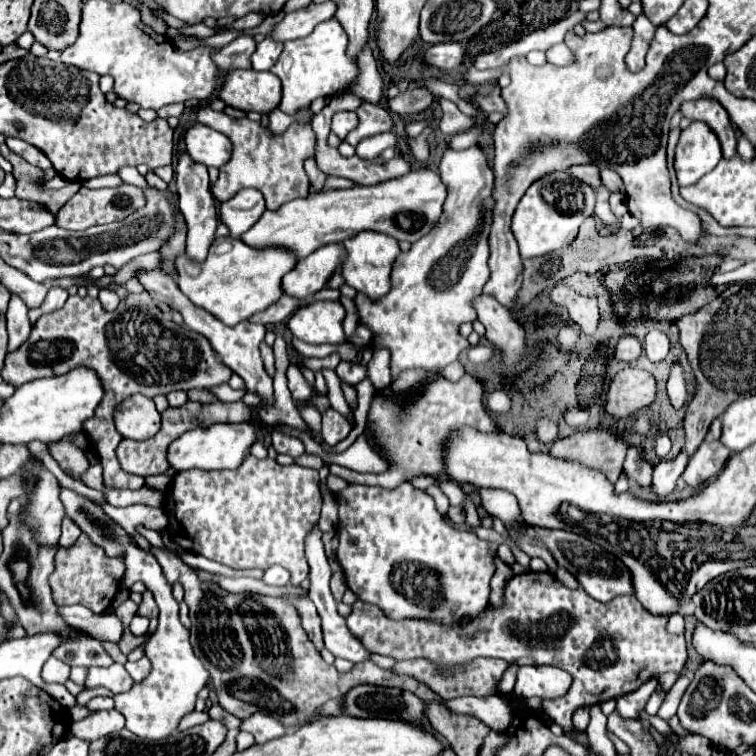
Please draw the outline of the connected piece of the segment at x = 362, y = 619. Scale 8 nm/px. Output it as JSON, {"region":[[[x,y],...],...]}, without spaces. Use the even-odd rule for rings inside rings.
{"region":[[[528,571],[522,575],[514,575],[506,581],[504,587],[504,603],[500,607],[488,605],[478,617],[464,619],[456,623],[454,627],[446,627],[444,623],[432,621],[432,619],[400,619],[394,621],[382,613],[380,607],[356,601],[352,613],[346,617],[350,631],[358,635],[358,639],[364,641],[364,647],[370,647],[370,651],[380,655],[390,655],[398,661],[404,659],[416,659],[416,657],[428,657],[432,661],[438,661],[442,665],[450,663],[464,663],[466,659],[474,657],[500,657],[506,661],[512,661],[514,665],[554,665],[572,675],[572,687],[564,697],[542,701],[542,711],[548,715],[548,719],[556,721],[566,735],[574,735],[580,745],[590,749],[590,741],[586,731],[578,731],[572,725],[572,715],[580,707],[590,707],[596,703],[602,703],[604,697],[622,697],[630,691],[636,691],[642,683],[652,679],[654,675],[662,673],[676,673],[680,675],[686,663],[686,641],[684,635],[670,635],[666,631],[668,617],[650,615],[642,603],[638,603],[636,597],[626,595],[612,599],[610,603],[598,603],[596,599],[590,599],[586,591],[568,589],[564,587],[552,573],[536,573]]]}

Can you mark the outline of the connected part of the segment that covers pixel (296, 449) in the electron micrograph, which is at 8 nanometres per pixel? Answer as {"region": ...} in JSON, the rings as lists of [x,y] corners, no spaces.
{"region":[[[274,431],[272,433],[272,445],[278,453],[286,453],[290,457],[300,457],[304,453],[304,443],[296,437],[288,437],[280,431]]]}

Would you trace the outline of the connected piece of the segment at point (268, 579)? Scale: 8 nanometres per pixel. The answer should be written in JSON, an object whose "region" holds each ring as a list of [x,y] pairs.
{"region":[[[270,567],[268,571],[264,571],[262,581],[266,585],[286,585],[290,581],[290,573],[284,567]]]}

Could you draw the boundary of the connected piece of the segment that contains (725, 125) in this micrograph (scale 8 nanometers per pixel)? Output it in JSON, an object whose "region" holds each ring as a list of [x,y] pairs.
{"region":[[[696,99],[680,105],[680,113],[690,121],[704,121],[720,139],[724,159],[732,159],[736,155],[736,131],[728,119],[726,109],[712,99]]]}

